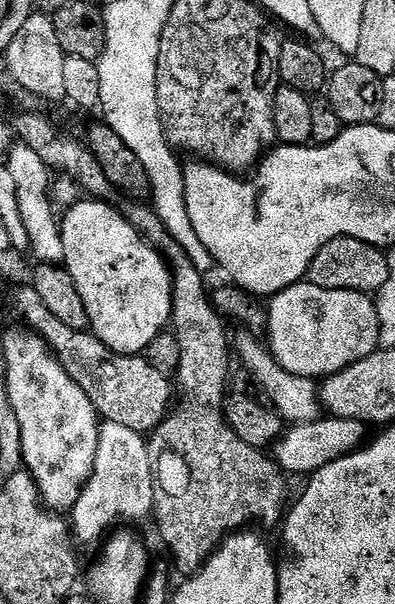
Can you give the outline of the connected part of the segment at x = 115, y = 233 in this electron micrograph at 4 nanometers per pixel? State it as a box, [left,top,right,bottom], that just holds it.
[60,198,172,356]

